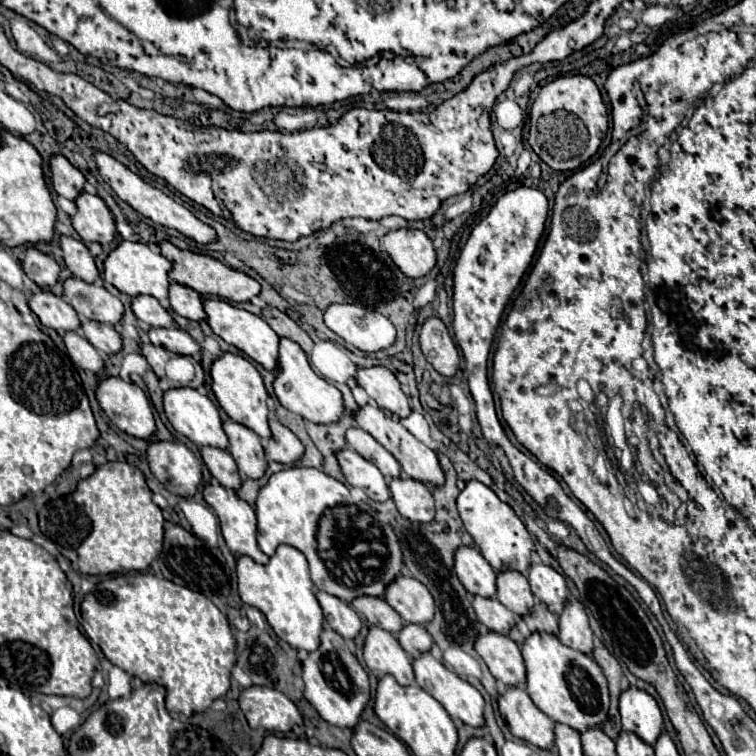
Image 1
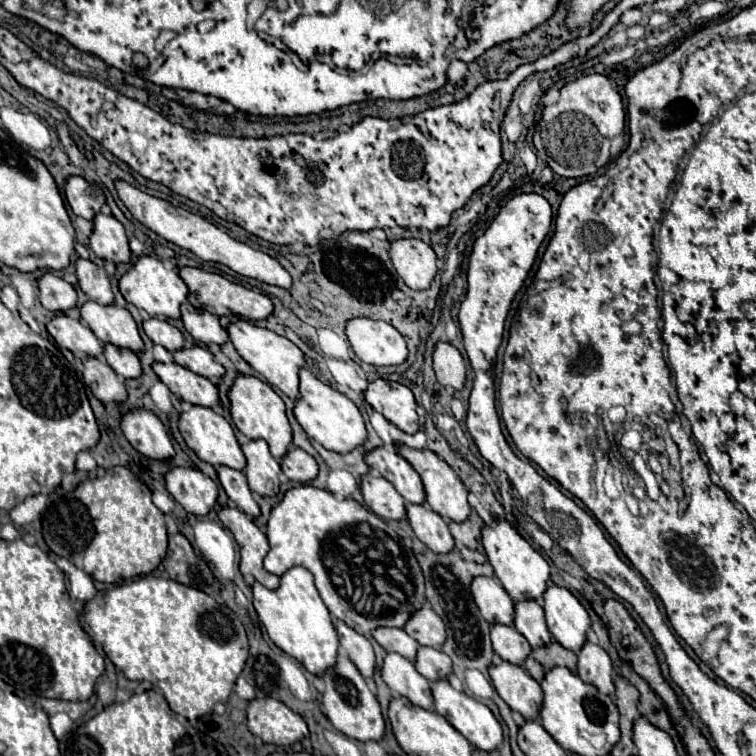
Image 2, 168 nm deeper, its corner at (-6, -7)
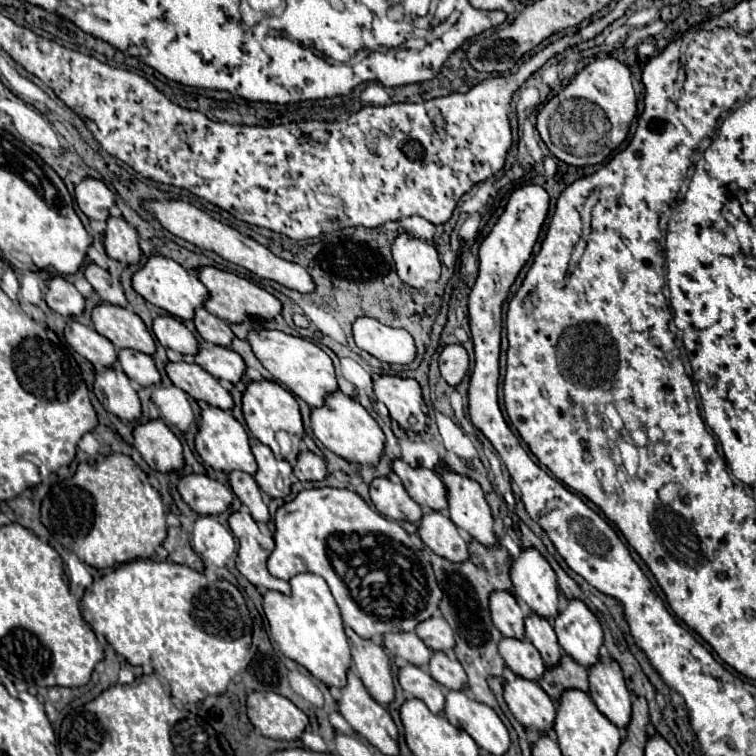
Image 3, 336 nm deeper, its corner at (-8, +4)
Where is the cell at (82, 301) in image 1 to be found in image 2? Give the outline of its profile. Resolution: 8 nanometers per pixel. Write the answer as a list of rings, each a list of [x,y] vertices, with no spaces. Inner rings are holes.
[[[88,300],[80,306],[82,322],[96,334],[98,340],[130,348],[134,352],[142,350],[142,338],[138,334],[136,322],[126,308],[116,304],[102,306],[94,300]]]

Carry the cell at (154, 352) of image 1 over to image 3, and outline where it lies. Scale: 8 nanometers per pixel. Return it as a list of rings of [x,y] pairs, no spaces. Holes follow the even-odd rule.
[[[168,363],[166,373],[178,389],[186,391],[196,401],[218,407],[222,411],[230,411],[234,407],[234,401],[232,401],[230,393],[220,385],[218,379],[214,379],[200,365]]]

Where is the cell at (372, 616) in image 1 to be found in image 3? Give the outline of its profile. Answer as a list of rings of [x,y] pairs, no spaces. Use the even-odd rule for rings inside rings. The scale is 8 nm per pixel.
[[[388,633],[384,637],[384,647],[392,655],[416,667],[426,667],[432,657],[432,651],[422,643],[416,633]]]

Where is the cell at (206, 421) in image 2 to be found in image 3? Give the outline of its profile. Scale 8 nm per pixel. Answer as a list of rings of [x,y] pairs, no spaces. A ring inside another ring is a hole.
[[[208,405],[208,407],[202,409],[202,421],[200,421],[200,429],[196,433],[196,451],[202,457],[202,461],[216,471],[224,471],[224,473],[244,471],[244,473],[250,473],[250,475],[254,475],[258,471],[256,459],[250,451],[248,433],[232,417],[230,411],[222,411],[218,407]]]

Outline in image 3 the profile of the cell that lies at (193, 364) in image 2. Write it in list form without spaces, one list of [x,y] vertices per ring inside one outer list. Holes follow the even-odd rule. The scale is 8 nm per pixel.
[[[218,345],[200,347],[196,355],[196,363],[216,379],[224,379],[230,383],[238,383],[246,371],[246,363],[236,351]]]

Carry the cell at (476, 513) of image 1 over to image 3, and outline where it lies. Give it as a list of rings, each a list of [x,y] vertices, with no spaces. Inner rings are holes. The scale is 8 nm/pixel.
[[[522,549],[520,559],[512,561],[514,593],[536,615],[554,619],[558,615],[556,573],[536,549]]]

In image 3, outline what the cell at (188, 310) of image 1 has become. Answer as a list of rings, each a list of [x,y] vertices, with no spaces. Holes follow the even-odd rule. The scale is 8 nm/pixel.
[[[204,307],[196,309],[194,325],[196,325],[200,337],[208,343],[214,343],[214,345],[220,345],[220,347],[230,347],[230,343],[234,339],[234,333],[230,331],[230,325],[222,319],[214,317],[212,313],[208,313]]]

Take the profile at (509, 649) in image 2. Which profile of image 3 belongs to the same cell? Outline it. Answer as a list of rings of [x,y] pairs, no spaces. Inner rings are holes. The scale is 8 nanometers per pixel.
[[[502,639],[500,645],[500,655],[506,661],[508,669],[528,681],[540,681],[546,665],[540,657],[540,653],[534,649],[534,645],[530,645],[530,641],[510,641],[510,639]]]

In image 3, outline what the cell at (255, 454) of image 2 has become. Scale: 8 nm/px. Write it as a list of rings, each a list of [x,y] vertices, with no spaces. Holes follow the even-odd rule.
[[[256,443],[252,447],[256,463],[258,463],[258,473],[256,473],[256,483],[258,487],[272,499],[280,499],[290,495],[290,475],[292,475],[292,467],[288,461],[278,461],[268,445]]]

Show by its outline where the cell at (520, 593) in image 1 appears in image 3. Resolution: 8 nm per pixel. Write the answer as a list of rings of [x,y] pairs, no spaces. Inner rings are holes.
[[[538,615],[528,617],[526,619],[526,639],[538,649],[546,667],[560,665],[562,649],[558,645],[558,639],[556,639],[556,633],[554,633],[552,625],[546,619],[542,619]]]

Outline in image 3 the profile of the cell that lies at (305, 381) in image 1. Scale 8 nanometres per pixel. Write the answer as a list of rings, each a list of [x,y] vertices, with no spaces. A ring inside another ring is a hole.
[[[336,391],[330,397],[326,397],[324,407],[312,409],[312,431],[326,449],[346,459],[348,463],[374,467],[380,463],[380,457],[386,447],[386,437],[382,429],[378,427],[378,423],[370,417],[370,413],[356,399],[344,395],[342,391]]]

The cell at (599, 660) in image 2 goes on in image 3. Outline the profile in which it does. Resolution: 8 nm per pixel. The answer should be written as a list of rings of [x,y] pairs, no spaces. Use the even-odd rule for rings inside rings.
[[[600,661],[598,665],[594,665],[594,669],[590,669],[588,677],[590,677],[590,697],[596,709],[604,717],[608,717],[622,733],[626,733],[632,713],[632,701],[618,663],[612,661],[610,665],[604,665]]]

